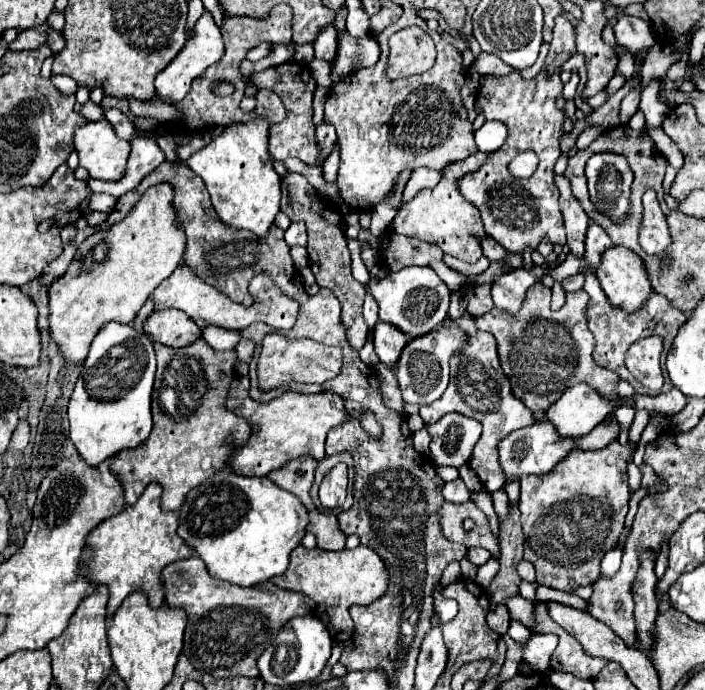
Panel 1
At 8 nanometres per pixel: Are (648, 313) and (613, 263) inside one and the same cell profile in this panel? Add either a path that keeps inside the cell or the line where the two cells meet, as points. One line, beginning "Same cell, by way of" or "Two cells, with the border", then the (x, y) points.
Two cells, with the border (595, 272), (603, 294), (606, 295), (611, 306), (623, 309), (628, 313), (633, 313), (642, 307), (644, 301), (653, 292)

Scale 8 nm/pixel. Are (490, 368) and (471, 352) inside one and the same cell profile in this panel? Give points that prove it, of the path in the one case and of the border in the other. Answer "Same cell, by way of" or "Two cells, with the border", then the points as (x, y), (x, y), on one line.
Same cell, by way of (487, 363)

